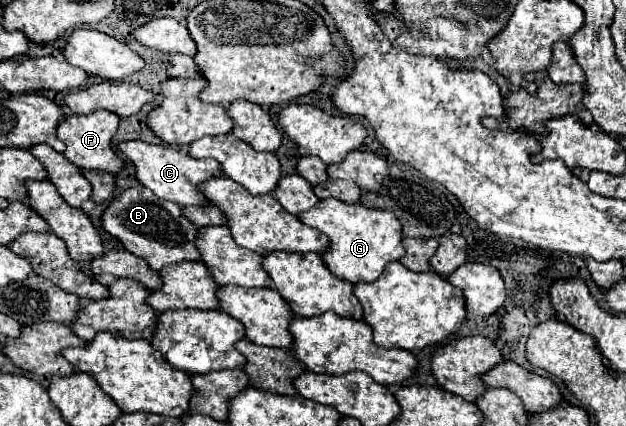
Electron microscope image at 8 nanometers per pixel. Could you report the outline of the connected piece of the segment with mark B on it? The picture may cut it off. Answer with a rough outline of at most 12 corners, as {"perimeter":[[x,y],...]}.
{"perimeter":[[127,188],[103,228],[155,270],[199,260],[179,204]]}

